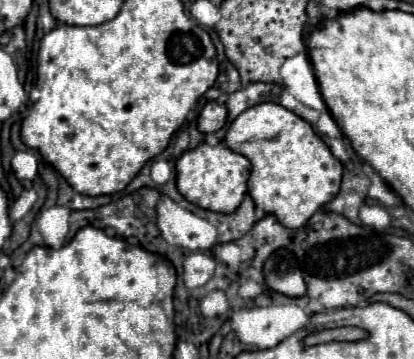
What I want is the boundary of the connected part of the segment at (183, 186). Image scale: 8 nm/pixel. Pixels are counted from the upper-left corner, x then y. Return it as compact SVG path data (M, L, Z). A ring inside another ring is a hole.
M206 142L198 144L192 150L186 150L176 162L176 184L178 192L192 204L212 210L230 214L234 212L246 194L246 182L250 176L250 160L224 144L210 146Z

